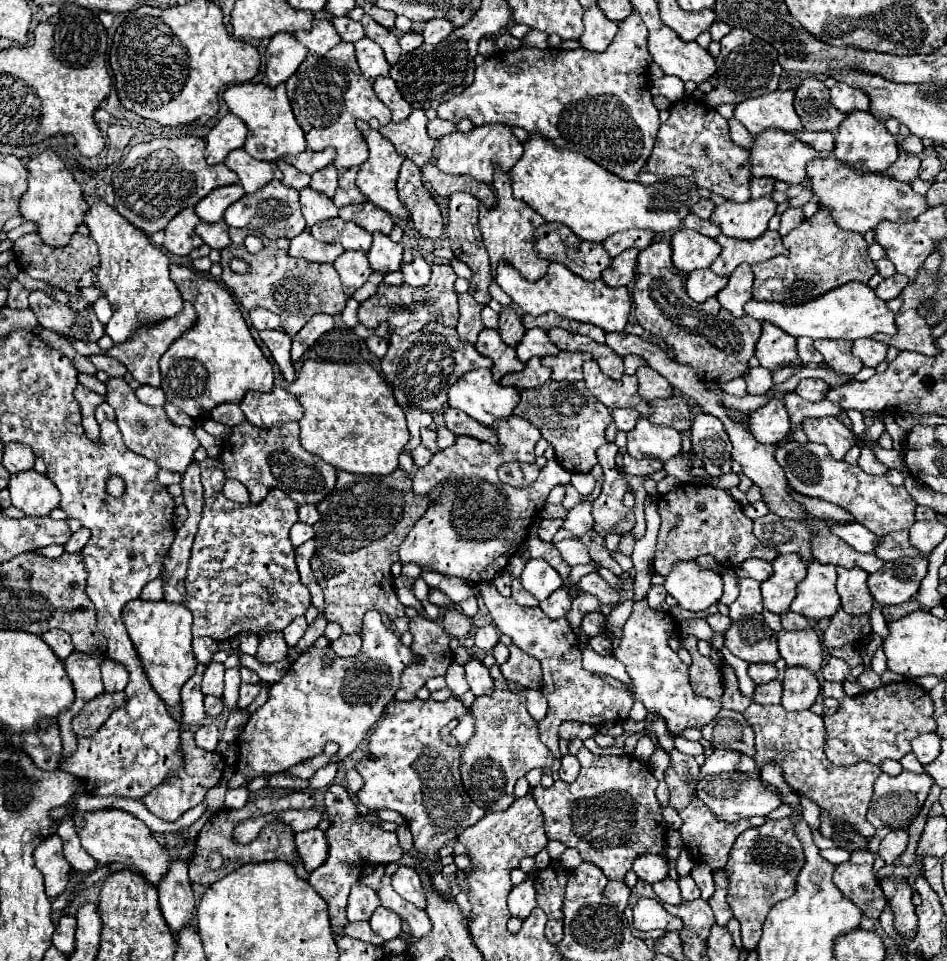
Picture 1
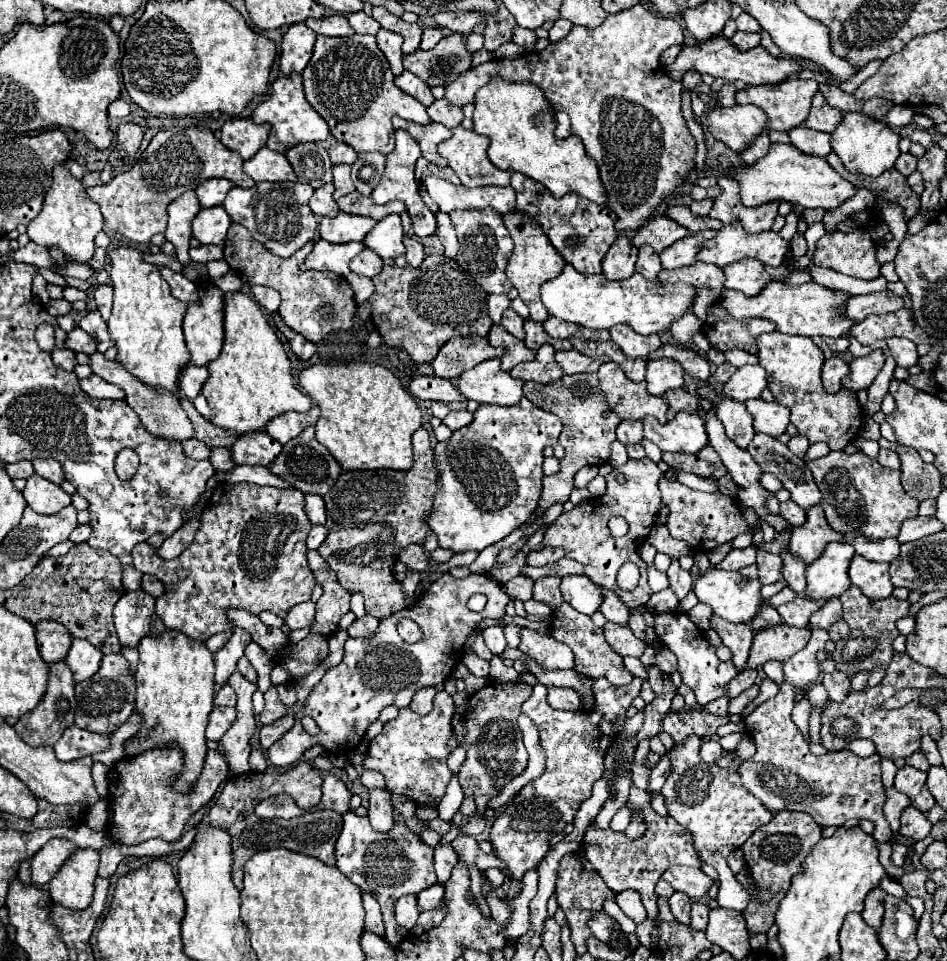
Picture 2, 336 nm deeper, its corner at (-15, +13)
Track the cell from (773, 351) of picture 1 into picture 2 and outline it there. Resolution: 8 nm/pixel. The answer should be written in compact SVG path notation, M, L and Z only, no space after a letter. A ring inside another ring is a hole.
M769 332L761 334L757 340L757 358L759 364L767 370L769 390L775 396L775 402L789 406L791 410L791 424L799 430L801 436L807 436L809 442L825 442L831 450L843 450L849 442L857 438L857 432L861 428L861 406L857 408L857 394L851 390L839 390L837 394L827 394L821 384L821 366L825 362L823 352L817 348L817 344L807 336L785 336L781 332Z

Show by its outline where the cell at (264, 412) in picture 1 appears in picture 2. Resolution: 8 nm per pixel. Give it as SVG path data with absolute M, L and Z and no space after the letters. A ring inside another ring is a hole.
M313 406L309 412L287 412L285 416L277 416L267 424L267 434L281 444L287 444L291 438L299 436L307 426L315 426L321 410Z

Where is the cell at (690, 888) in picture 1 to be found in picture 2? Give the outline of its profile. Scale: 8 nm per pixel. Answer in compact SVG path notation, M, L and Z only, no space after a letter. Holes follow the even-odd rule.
M695 902L691 908L691 924L689 926L693 930L705 930L707 928L707 914L709 914L709 908L703 902Z

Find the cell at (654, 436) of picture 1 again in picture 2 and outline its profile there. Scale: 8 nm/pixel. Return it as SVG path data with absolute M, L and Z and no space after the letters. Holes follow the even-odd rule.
M679 412L671 422L659 424L653 416L643 420L645 438L657 444L663 452L695 454L709 444L705 432L705 418L699 414Z

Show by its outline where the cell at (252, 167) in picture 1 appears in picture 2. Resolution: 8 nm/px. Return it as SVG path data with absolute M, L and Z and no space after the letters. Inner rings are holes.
M263 146L251 160L243 164L243 172L255 182L295 182L297 176L285 154Z

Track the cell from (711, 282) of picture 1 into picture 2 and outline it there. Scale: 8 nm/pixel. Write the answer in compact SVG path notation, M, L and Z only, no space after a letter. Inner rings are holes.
M695 262L691 266L677 268L677 270L661 270L659 280L661 282L671 282L671 284L685 282L685 284L691 284L691 286L699 288L699 298L697 298L699 302L695 306L695 312L697 312L697 317L701 323L704 324L707 308L713 304L715 296L719 296L721 290L723 290L725 274L717 266Z

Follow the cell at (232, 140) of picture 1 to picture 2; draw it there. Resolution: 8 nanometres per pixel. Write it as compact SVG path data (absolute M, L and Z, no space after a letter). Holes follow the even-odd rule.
M231 118L221 128L221 142L229 150L239 152L243 160L249 160L265 146L269 130L269 124L255 124L253 120Z

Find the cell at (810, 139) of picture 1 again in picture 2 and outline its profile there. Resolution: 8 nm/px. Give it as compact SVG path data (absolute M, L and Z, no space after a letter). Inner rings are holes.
M797 126L789 130L789 138L791 138L791 144L803 154L825 158L831 152L831 134L815 132L807 126Z

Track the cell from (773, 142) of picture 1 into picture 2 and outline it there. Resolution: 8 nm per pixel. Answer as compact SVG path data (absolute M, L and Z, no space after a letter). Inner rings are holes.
M717 106L707 112L709 132L735 152L743 152L755 136L767 130L765 122L765 112L757 106Z

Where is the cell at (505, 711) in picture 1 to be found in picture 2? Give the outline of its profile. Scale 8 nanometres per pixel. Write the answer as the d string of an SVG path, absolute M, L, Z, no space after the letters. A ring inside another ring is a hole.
M489 682L483 690L469 696L467 712L463 718L467 734L461 742L461 746L467 750L467 758L461 766L459 782L465 796L475 800L479 814L485 812L489 798L493 798L507 780L519 776L527 768L527 750L523 748L517 716L531 692L533 688L523 682Z

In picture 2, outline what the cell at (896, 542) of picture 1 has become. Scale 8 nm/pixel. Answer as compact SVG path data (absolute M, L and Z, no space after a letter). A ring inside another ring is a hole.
M807 508L807 520L799 528L791 528L791 540L789 550L795 556L801 556L805 564L811 564L815 558L821 556L823 548L833 542L841 540L839 532L833 532L823 516L823 508Z

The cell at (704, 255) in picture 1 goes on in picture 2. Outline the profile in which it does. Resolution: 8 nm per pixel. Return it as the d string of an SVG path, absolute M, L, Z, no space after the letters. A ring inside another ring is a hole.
M699 232L699 234L689 234L683 240L671 244L667 250L663 250L659 254L661 266L663 268L681 268L681 266L693 264L703 242L711 236L713 236L713 232Z

